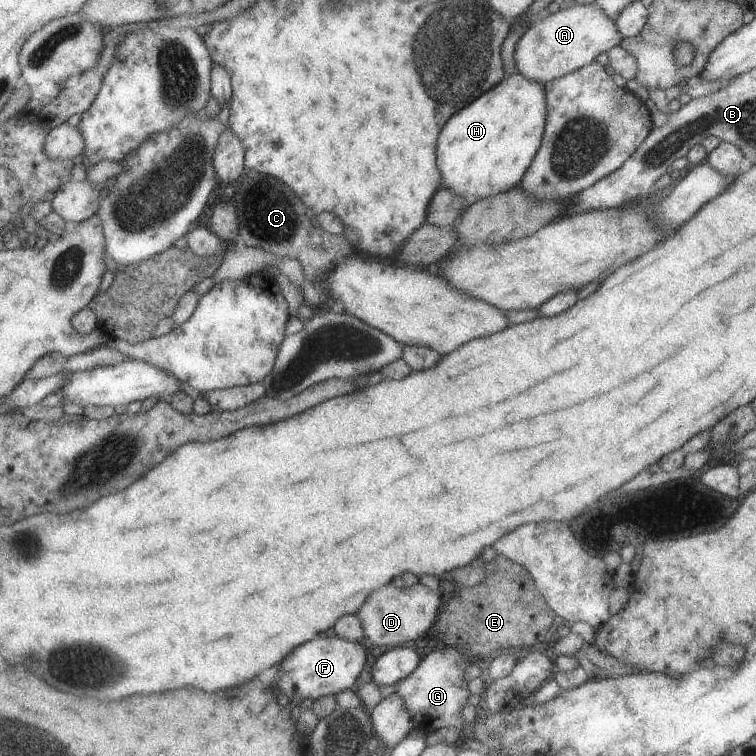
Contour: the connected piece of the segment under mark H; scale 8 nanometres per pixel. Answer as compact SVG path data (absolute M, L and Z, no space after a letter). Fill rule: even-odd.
M519 73L503 77L499 84L491 86L452 114L437 134L435 164L441 176L440 186L469 204L517 187L539 150L545 116L542 85Z

